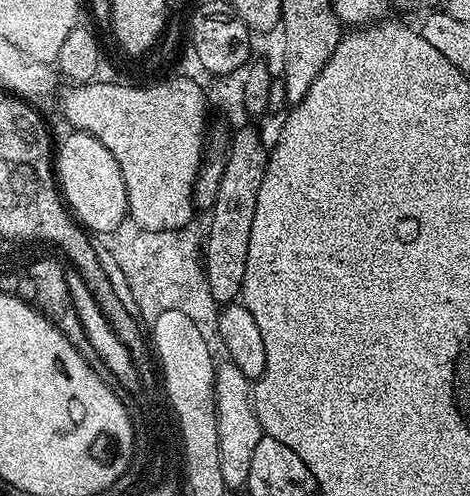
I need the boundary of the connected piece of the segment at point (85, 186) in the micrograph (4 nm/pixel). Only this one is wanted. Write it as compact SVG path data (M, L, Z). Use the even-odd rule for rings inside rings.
M70 131L62 146L59 149L57 146L56 180L65 204L87 230L104 235L100 233L110 233L122 220L127 220L126 188L120 167L112 151L108 151L108 147L104 147L104 143L100 143L100 139L91 133Z

